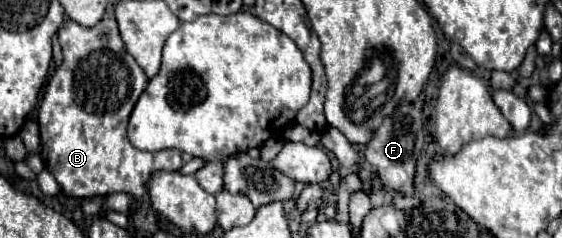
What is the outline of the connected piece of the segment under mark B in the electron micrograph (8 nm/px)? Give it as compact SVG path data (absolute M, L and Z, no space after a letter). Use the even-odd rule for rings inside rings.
M115 17L101 19L99 25L93 27L81 27L79 23L65 19L65 23L57 31L57 37L63 49L63 65L55 69L53 77L49 79L39 107L41 157L47 163L45 167L53 173L57 183L71 197L95 197L95 195L111 195L125 191L135 197L135 203L131 207L135 209L143 201L143 195L147 191L147 181L153 171L157 169L177 171L183 165L181 153L177 149L163 149L153 153L141 151L135 149L127 137L129 115L139 95L145 91L149 77L137 65L137 61L127 53L119 37Z

